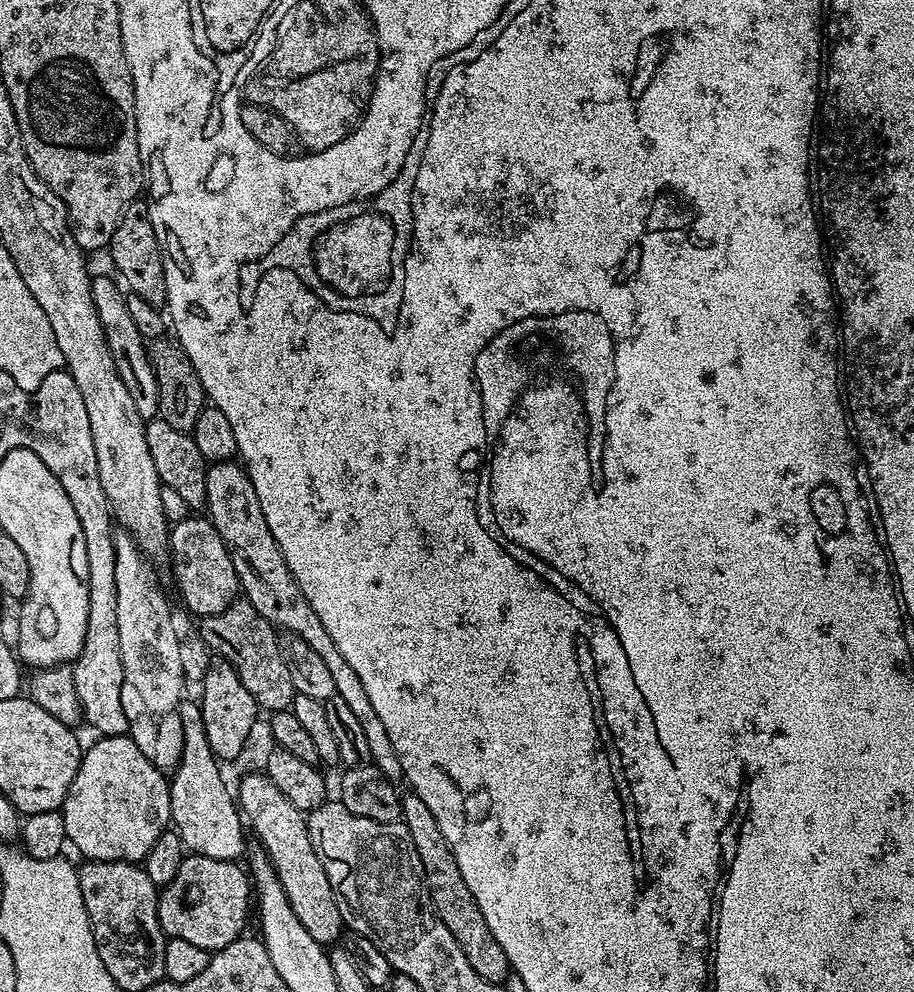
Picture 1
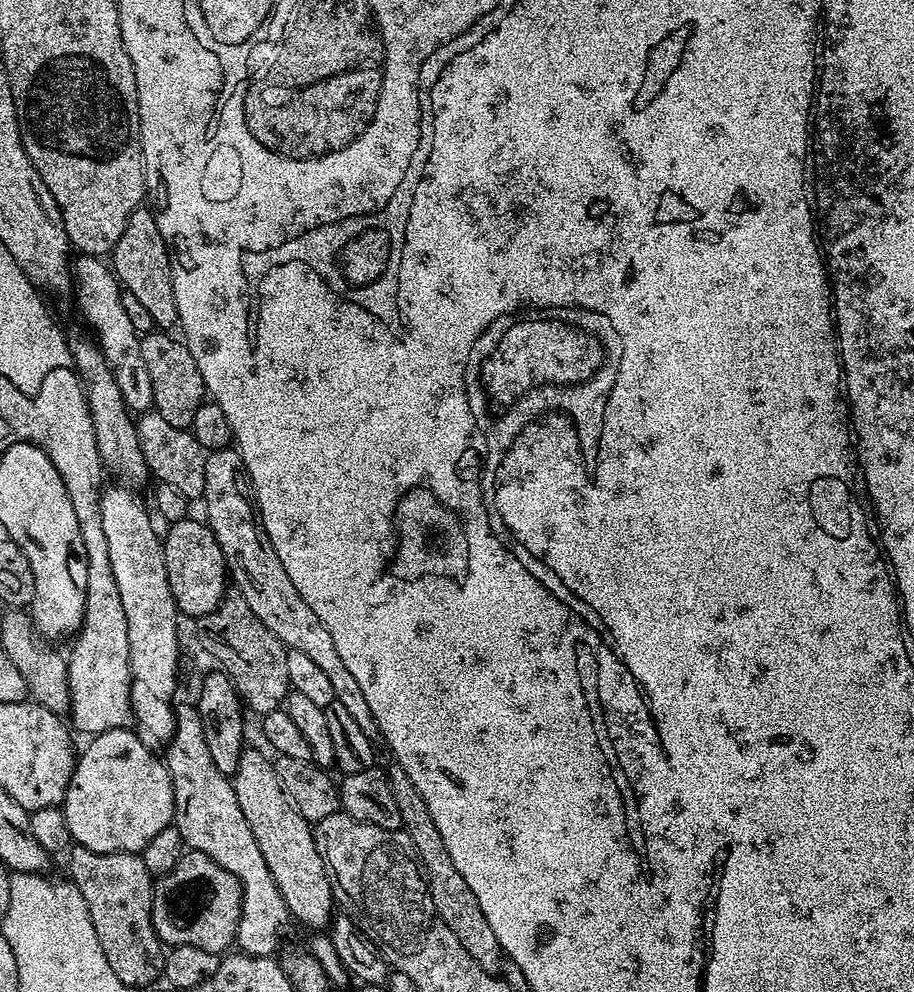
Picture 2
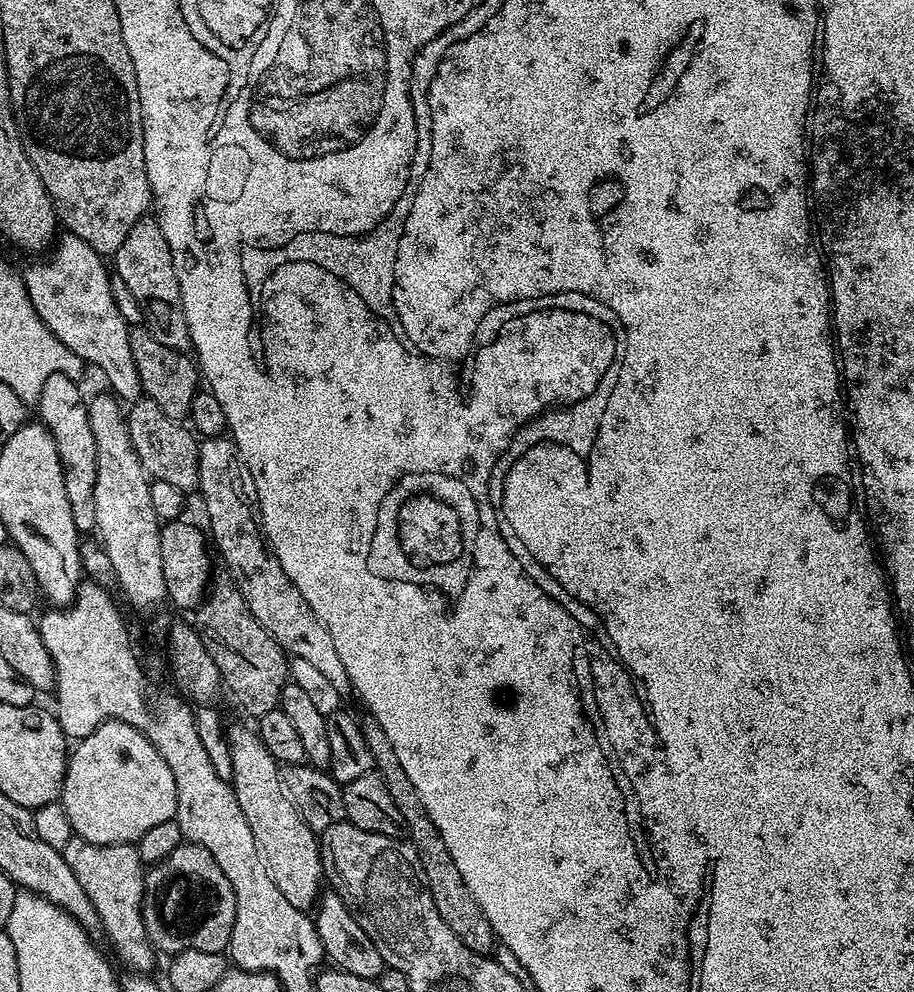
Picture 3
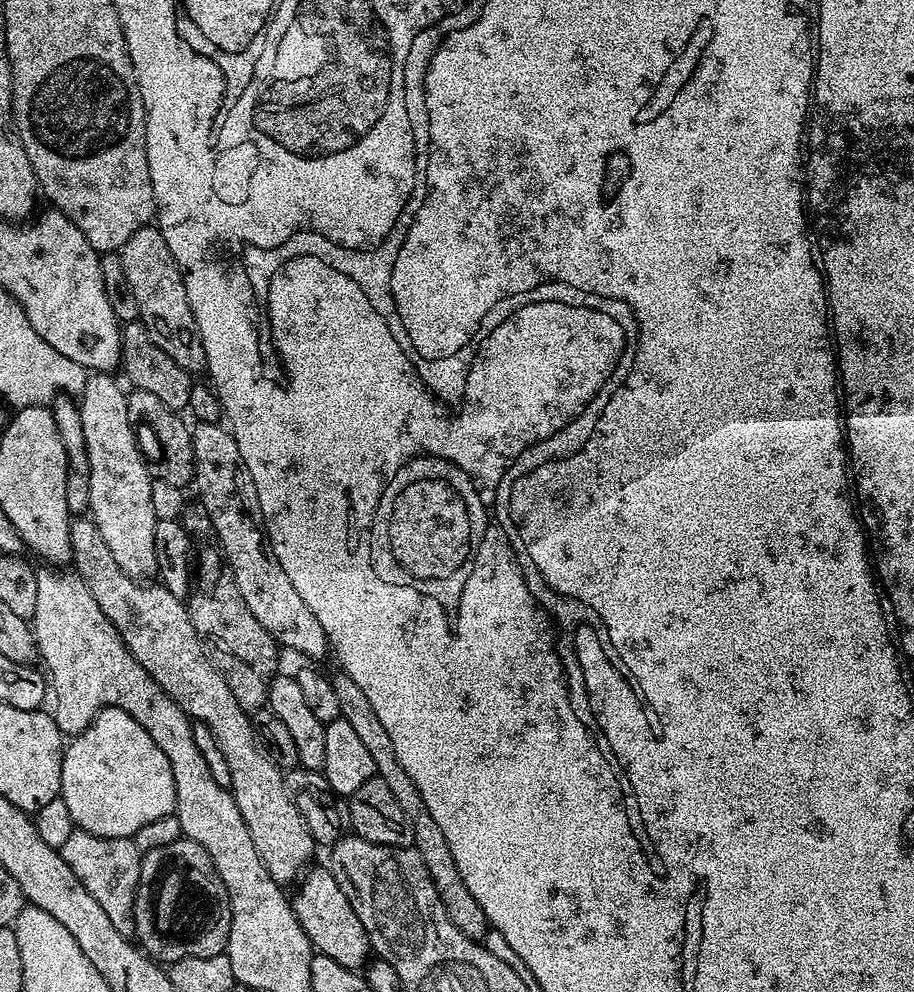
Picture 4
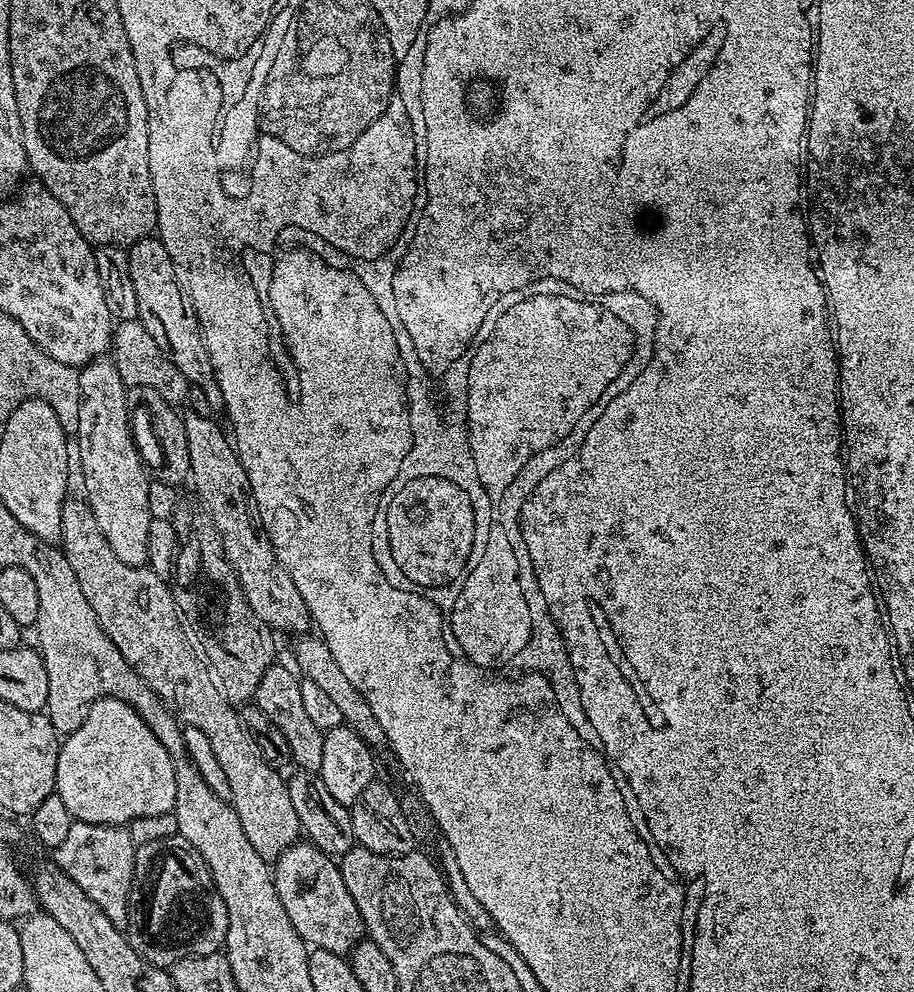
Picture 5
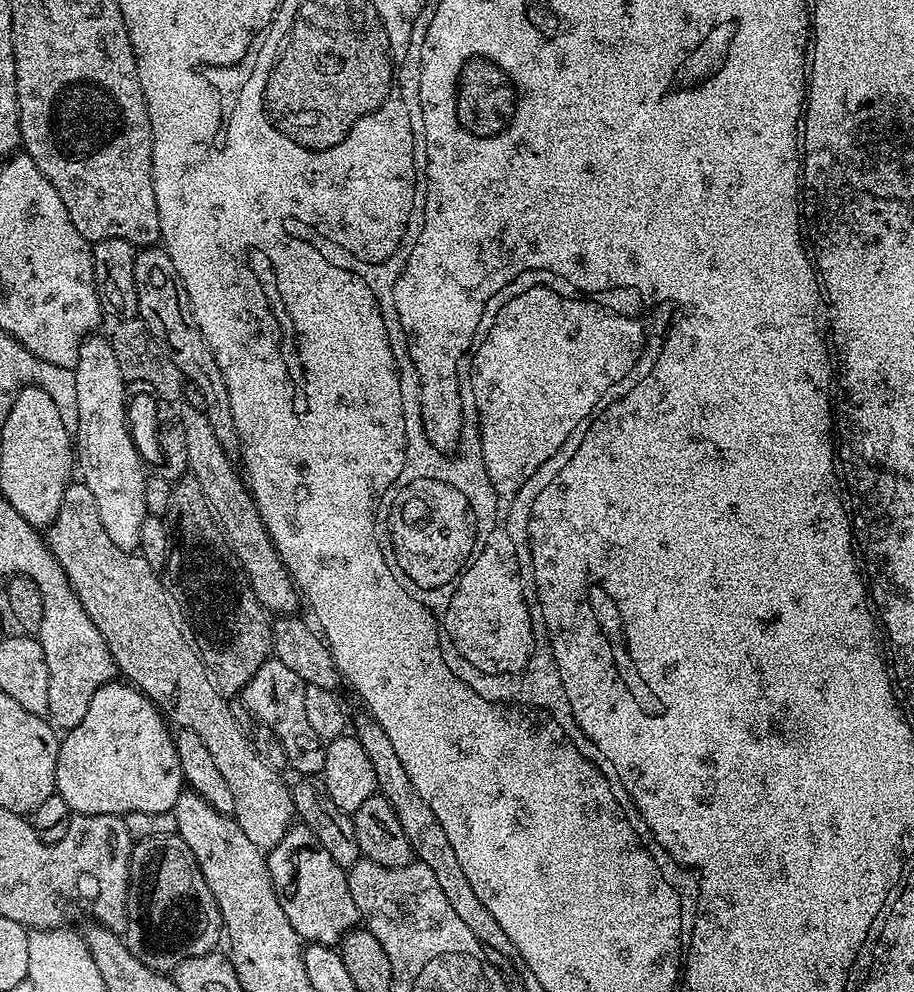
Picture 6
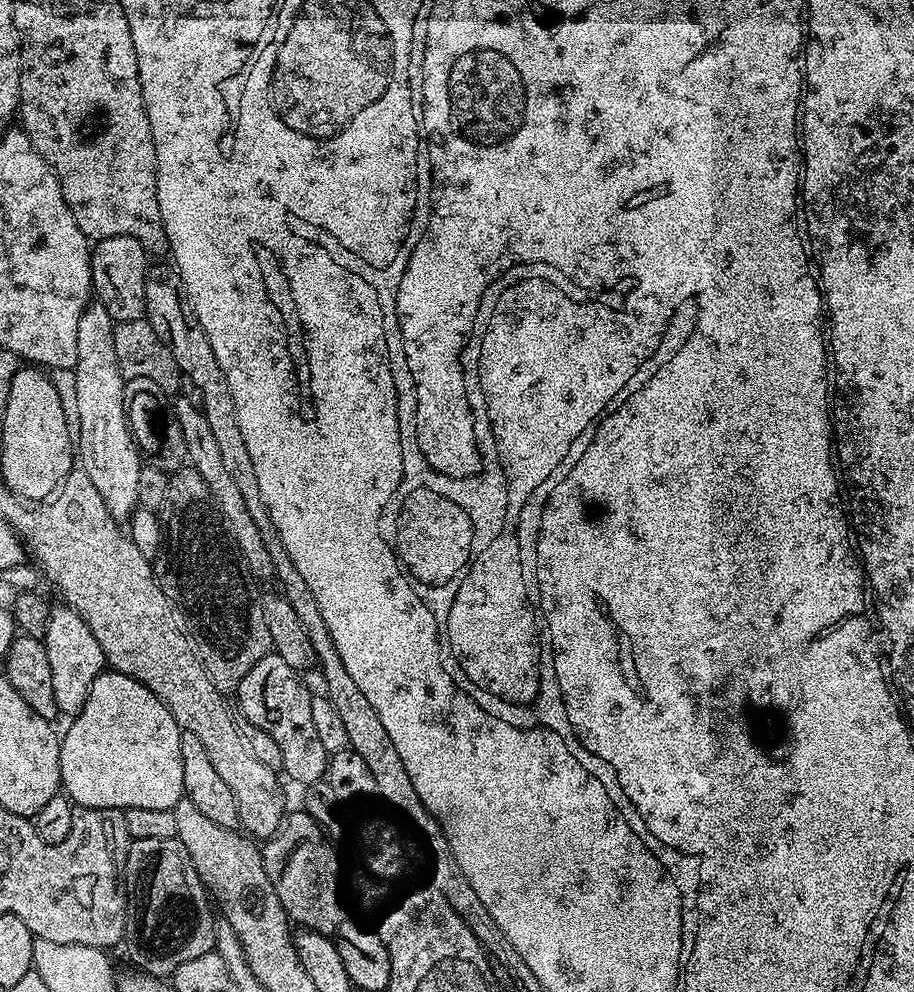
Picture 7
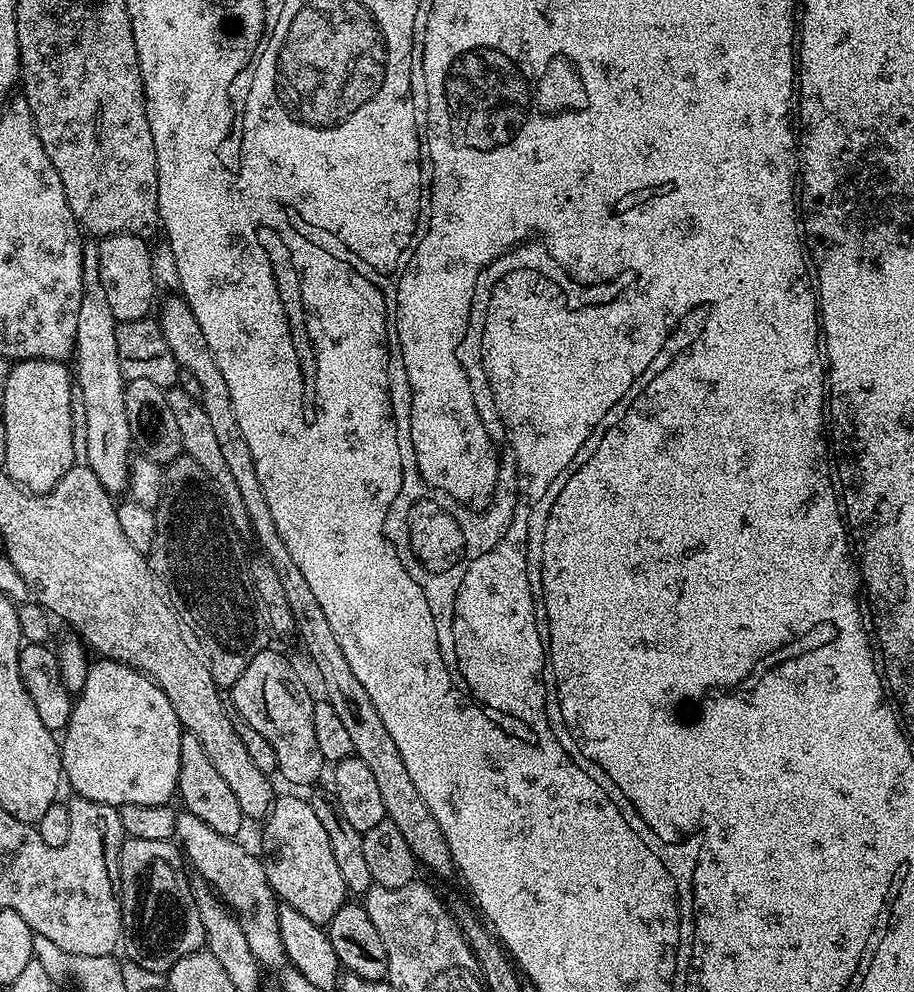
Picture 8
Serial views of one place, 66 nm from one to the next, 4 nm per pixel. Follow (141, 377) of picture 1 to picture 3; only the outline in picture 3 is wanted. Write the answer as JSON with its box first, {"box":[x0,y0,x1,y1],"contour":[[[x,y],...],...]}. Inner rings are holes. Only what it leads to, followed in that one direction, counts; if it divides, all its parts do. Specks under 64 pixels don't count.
{"box":[22,231,142,401],"contour":[[[69,231],[55,241],[51,252],[49,260],[33,259],[36,261],[22,272],[28,297],[38,318],[46,322],[50,334],[54,334],[66,350],[74,350],[80,360],[91,367],[93,364],[108,379],[113,388],[109,389],[121,401],[141,399],[142,382],[138,378],[138,366],[134,366],[134,354],[130,351],[130,326],[114,302],[110,290],[112,276],[109,265],[108,268],[104,265],[107,264],[105,257],[99,256],[94,246],[82,242],[82,238]]]}

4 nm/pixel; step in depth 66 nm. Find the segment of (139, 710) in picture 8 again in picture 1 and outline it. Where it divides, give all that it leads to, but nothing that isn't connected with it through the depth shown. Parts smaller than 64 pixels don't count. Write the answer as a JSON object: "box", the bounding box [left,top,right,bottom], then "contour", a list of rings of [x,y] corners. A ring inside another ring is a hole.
{"box":[64,736,172,864],"contour":[[[106,736],[97,739],[97,744],[87,745],[80,757],[78,774],[74,774],[74,782],[70,782],[70,790],[64,799],[64,821],[68,844],[81,852],[84,860],[101,860],[102,862],[118,862],[125,860],[128,864],[143,862],[146,854],[150,854],[150,846],[158,842],[158,838],[169,827],[172,819],[170,810],[169,777],[159,768],[155,768],[138,750],[131,736]]]}

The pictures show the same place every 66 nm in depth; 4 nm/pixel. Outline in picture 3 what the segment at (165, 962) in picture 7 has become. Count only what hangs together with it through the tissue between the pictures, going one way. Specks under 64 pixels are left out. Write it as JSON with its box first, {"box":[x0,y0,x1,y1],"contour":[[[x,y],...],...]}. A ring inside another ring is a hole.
{"box":[144,842,236,953],"contour":[[[187,842],[162,864],[151,865],[144,877],[144,921],[152,947],[161,953],[182,950],[224,952],[234,930],[236,899],[230,878],[214,862],[210,850]]]}

